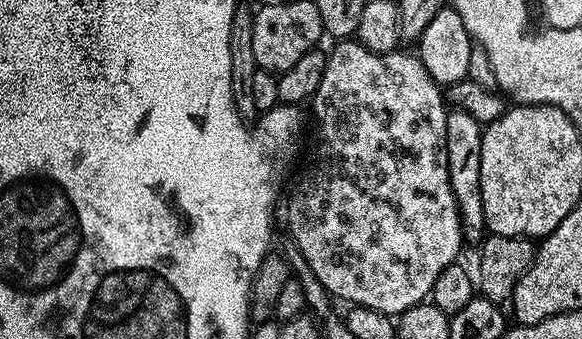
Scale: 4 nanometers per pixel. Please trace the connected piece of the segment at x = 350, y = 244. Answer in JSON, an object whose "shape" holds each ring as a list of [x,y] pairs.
{"shape":[[[343,39],[336,45],[339,46],[327,53],[325,75],[321,75],[321,83],[313,98],[315,117],[319,120],[319,137],[323,140],[319,145],[319,158],[316,159],[311,174],[296,187],[295,194],[287,205],[287,225],[291,228],[292,239],[295,240],[294,248],[304,257],[313,275],[332,298],[340,297],[343,301],[351,301],[347,303],[361,309],[398,315],[430,298],[433,283],[437,283],[437,275],[441,275],[445,267],[456,264],[456,257],[465,245],[463,228],[459,222],[459,208],[451,190],[447,166],[445,119],[449,109],[445,104],[444,90],[431,78],[429,71],[425,71],[418,56],[411,54],[410,57],[402,51],[374,53],[355,39]]]}

